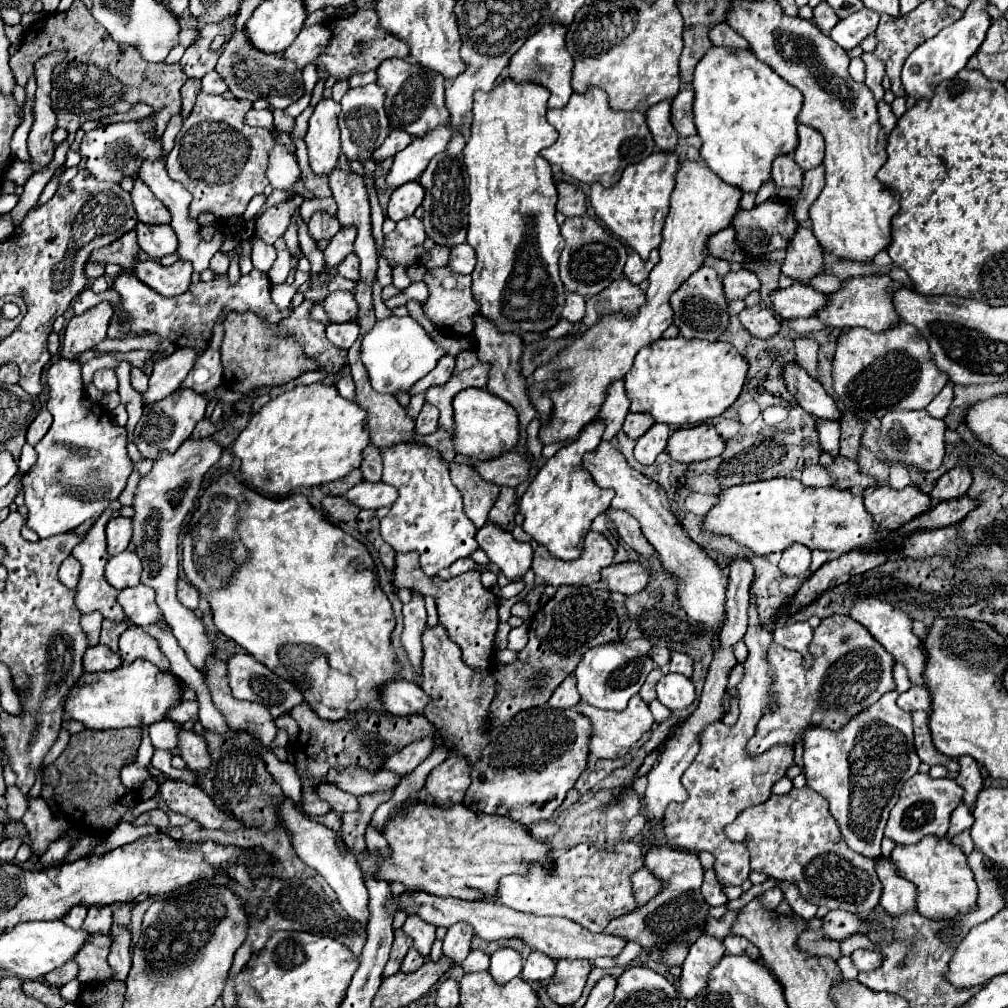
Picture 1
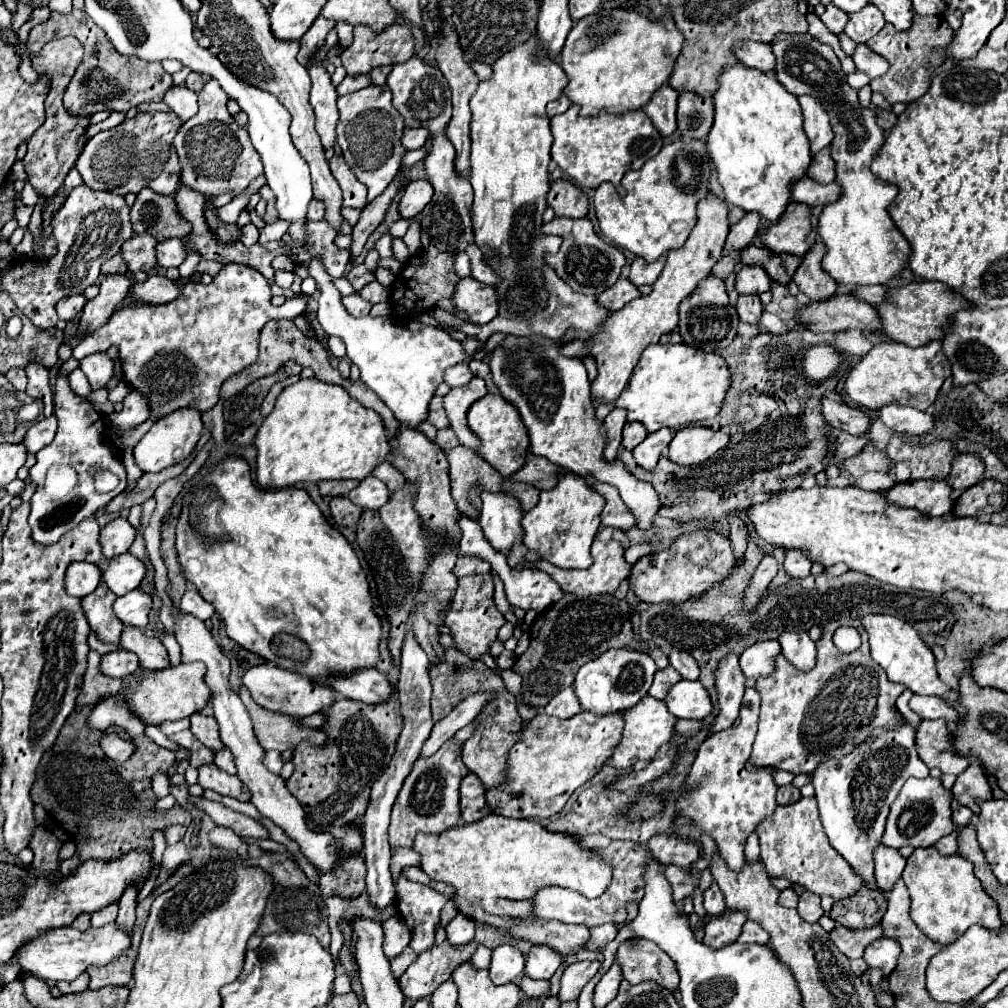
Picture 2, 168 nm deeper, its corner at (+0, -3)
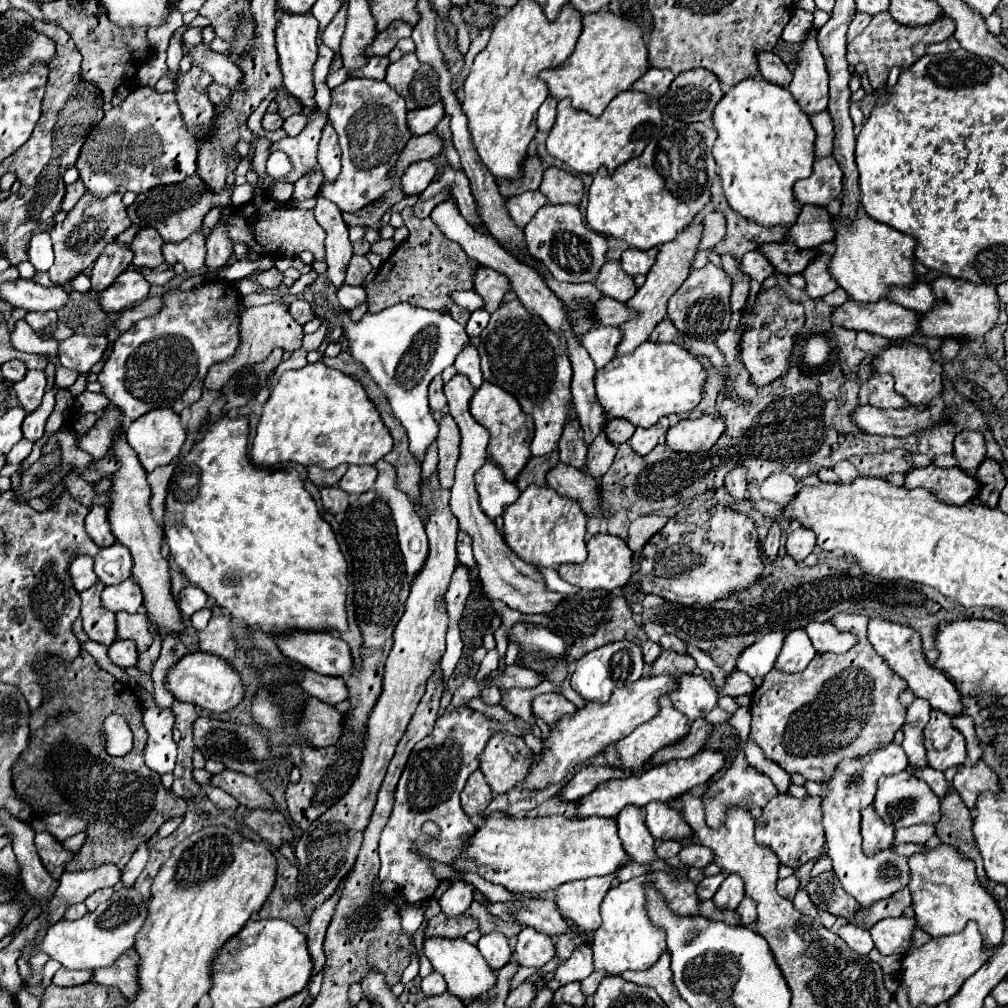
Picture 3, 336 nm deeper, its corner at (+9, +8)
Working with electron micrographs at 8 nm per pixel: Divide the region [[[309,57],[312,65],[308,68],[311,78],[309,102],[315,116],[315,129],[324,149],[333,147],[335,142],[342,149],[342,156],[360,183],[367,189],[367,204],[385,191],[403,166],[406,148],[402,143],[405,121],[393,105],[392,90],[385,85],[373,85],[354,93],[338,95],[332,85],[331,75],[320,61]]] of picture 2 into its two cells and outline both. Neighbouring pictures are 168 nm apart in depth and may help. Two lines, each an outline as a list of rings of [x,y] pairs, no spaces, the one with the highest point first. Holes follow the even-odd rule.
[[[314,54],[309,57],[312,65],[308,68],[311,78],[309,102],[315,116],[315,129],[320,136],[324,149],[333,147],[337,142],[336,124],[339,119],[337,110],[336,87],[332,85],[331,75],[320,61],[314,61]]]
[[[372,84],[372,86],[359,89],[354,93],[337,97],[336,106],[339,111],[339,119],[336,124],[337,144],[342,149],[341,155],[344,156],[348,167],[354,172],[358,181],[366,187],[367,204],[370,204],[385,191],[403,166],[403,158],[406,153],[406,148],[402,143],[405,121],[394,107],[392,98],[392,90],[387,84],[381,86]]]

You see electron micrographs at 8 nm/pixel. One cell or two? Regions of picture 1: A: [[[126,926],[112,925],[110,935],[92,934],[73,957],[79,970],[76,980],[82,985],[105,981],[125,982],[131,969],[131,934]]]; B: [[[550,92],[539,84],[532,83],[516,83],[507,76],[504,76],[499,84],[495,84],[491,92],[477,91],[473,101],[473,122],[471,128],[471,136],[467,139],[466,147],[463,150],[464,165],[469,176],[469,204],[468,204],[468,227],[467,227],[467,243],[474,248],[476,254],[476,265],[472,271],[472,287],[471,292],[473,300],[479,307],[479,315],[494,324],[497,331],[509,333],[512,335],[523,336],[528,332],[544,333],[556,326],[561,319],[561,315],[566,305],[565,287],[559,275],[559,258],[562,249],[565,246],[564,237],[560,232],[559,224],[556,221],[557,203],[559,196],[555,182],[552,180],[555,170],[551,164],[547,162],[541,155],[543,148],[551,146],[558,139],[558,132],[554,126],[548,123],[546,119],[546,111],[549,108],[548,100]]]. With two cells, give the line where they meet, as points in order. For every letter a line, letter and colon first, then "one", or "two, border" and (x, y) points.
A: two, border (112, 941), (106, 956), (111, 971), (110, 978)
B: one

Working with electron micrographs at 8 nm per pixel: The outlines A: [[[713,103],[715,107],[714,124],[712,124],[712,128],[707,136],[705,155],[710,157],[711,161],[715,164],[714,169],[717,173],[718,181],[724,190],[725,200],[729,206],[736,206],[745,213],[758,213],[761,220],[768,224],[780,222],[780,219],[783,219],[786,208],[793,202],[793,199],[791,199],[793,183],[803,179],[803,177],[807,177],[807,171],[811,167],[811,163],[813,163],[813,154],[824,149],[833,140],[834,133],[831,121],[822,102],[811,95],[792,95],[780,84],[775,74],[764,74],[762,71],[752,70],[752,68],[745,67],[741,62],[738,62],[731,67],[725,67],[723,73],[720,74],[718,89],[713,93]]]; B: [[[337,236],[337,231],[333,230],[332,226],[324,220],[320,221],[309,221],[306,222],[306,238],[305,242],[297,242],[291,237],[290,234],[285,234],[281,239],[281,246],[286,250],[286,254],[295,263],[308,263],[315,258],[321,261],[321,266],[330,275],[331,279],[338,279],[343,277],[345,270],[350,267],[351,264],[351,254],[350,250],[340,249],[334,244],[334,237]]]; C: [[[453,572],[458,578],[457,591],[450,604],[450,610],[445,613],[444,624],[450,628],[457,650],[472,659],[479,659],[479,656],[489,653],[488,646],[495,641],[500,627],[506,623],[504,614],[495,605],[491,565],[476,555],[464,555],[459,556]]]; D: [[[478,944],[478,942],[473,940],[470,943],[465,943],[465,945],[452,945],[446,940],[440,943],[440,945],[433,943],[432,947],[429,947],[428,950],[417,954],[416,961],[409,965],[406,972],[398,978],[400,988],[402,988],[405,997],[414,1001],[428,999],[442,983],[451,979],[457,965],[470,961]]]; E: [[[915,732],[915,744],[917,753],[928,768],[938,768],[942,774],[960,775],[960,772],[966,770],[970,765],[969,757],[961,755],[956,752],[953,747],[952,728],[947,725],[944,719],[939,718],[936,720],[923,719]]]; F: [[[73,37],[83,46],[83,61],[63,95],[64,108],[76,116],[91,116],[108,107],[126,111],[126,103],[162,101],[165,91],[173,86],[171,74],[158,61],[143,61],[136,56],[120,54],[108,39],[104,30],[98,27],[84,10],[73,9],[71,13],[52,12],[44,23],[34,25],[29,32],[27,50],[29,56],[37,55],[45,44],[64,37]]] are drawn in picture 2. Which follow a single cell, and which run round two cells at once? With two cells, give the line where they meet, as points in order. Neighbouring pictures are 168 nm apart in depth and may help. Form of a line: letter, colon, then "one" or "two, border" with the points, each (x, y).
A: two, border (798, 96), (797, 101), (803, 116), (803, 131), (813, 153)
B: one
C: two, border (490, 573), (476, 573), (458, 578)
D: one
E: one
F: one

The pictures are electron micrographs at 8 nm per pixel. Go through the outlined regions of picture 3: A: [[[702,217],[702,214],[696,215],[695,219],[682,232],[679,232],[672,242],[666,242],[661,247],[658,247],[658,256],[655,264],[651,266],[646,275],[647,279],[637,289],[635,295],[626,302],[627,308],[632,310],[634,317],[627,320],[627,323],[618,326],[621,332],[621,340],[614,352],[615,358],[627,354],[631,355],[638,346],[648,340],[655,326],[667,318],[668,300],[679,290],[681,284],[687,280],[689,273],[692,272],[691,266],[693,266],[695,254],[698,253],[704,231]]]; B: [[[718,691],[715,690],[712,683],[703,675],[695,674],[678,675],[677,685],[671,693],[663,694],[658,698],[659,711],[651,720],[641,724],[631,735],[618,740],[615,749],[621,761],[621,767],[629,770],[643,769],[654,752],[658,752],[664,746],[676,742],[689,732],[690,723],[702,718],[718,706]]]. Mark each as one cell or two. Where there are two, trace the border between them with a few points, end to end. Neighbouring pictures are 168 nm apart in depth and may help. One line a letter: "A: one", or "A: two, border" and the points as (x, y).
A: one
B: two, border (668, 694), (672, 705), (690, 722)

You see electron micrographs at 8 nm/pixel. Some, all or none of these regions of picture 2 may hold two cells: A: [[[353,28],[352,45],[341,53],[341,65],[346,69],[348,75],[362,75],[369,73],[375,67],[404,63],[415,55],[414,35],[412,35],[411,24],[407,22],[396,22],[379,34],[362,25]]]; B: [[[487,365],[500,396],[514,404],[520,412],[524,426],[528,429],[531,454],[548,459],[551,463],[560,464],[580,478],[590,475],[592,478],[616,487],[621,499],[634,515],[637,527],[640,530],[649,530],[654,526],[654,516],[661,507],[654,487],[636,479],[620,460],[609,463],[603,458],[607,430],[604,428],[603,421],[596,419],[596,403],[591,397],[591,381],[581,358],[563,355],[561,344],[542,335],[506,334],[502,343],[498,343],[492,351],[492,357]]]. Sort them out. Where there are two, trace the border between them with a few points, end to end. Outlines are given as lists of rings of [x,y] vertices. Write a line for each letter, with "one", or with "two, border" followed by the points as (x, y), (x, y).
A: one
B: one

